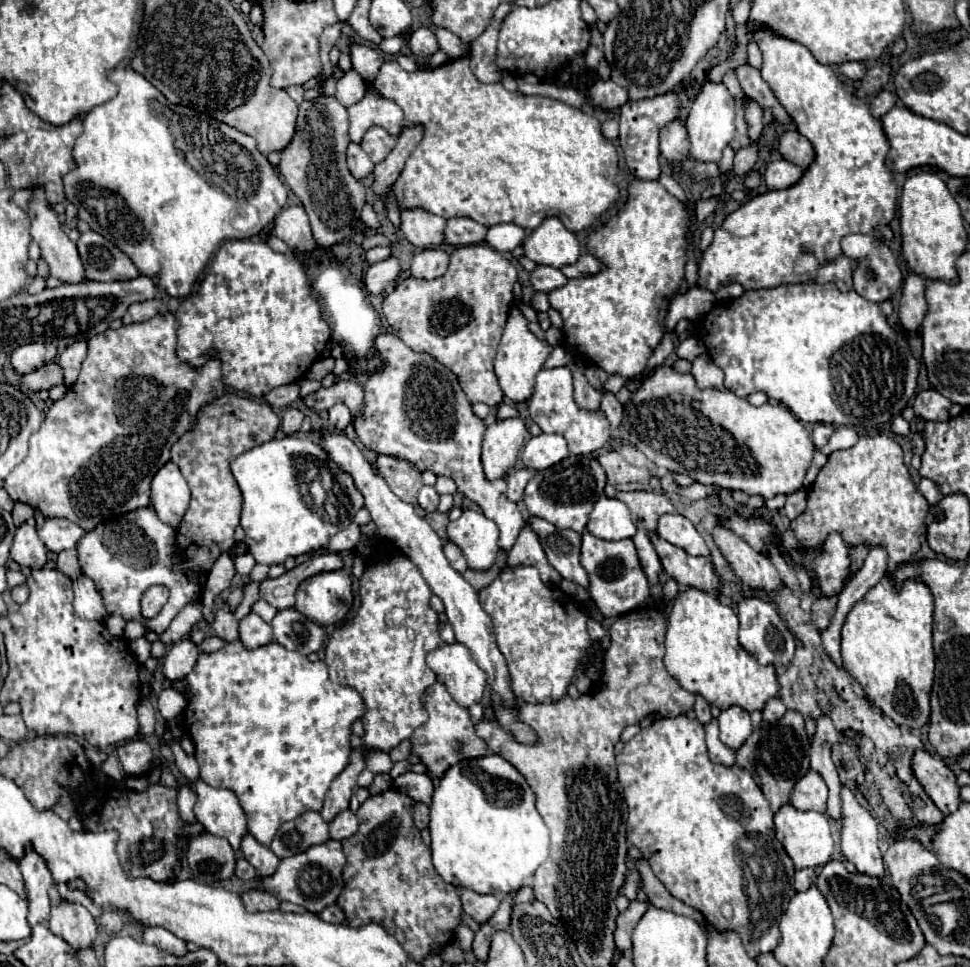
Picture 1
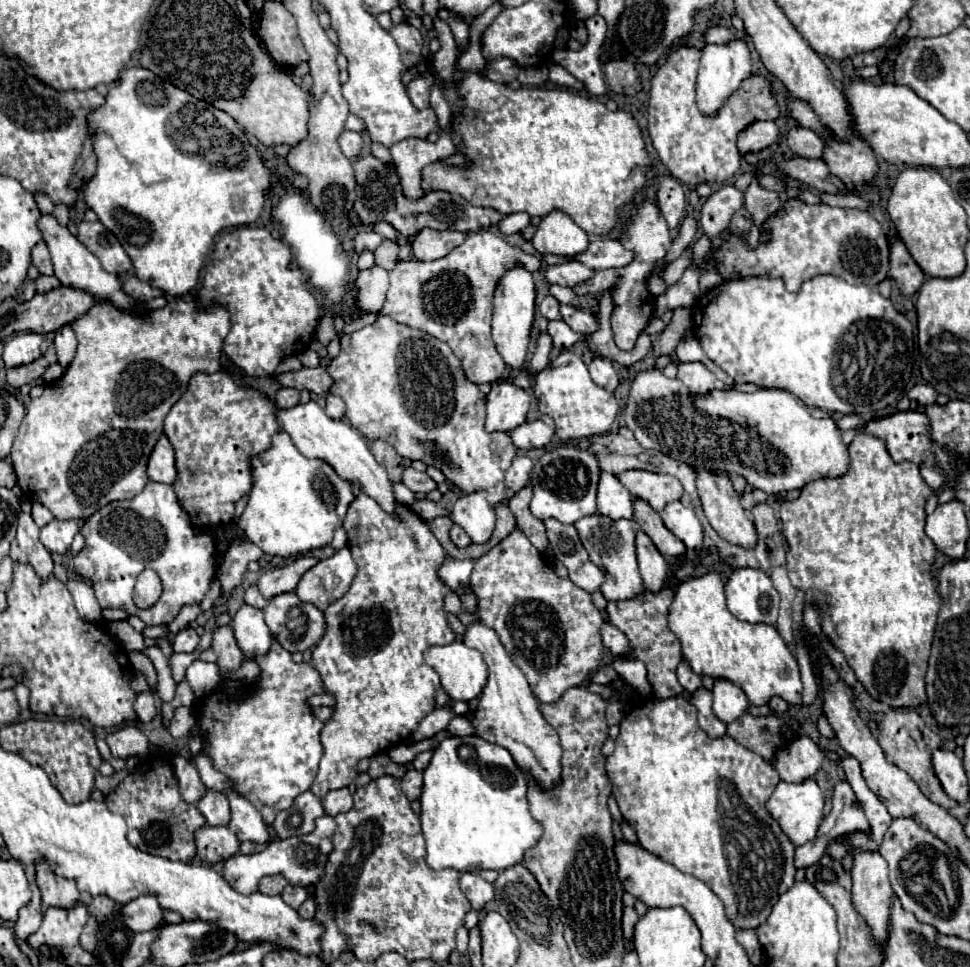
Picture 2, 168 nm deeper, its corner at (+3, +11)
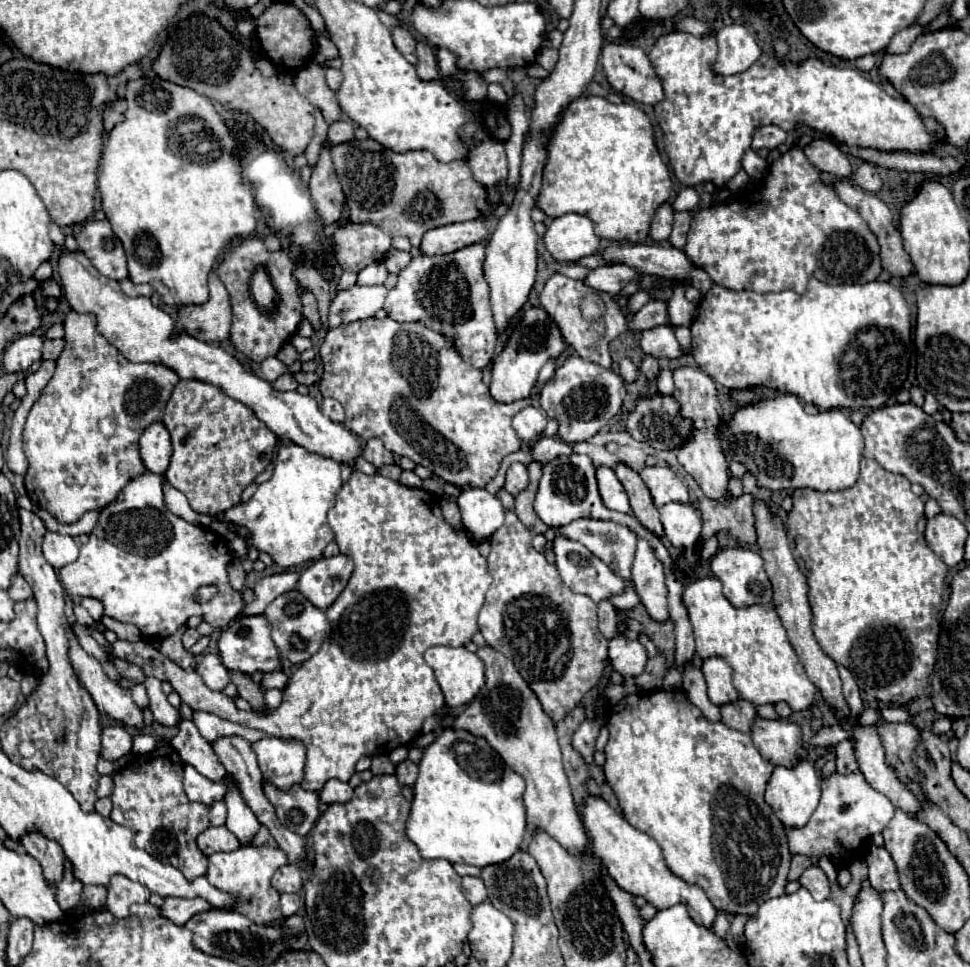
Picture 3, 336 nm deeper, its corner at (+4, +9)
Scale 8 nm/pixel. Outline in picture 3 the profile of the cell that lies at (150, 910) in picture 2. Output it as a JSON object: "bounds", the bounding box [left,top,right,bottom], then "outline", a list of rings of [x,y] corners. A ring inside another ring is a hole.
{"bounds":[106,874,150,918],"outline":[[[116,874],[114,878],[110,878],[106,906],[116,918],[128,918],[130,906],[136,902],[148,902],[148,896],[150,896],[150,890],[146,890],[146,886],[122,874]]]}

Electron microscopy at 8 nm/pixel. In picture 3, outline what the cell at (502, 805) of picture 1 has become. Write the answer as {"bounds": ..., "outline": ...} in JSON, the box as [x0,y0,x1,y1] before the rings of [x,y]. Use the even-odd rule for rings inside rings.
{"bounds":[406,728,526,868],"outline":[[[446,728],[424,748],[418,768],[418,780],[412,786],[414,800],[406,820],[406,836],[416,844],[422,858],[444,858],[452,864],[462,862],[484,868],[508,860],[520,848],[526,834],[526,812],[522,802],[524,780],[502,762],[498,752],[494,752],[484,738],[476,738],[466,730]]]}

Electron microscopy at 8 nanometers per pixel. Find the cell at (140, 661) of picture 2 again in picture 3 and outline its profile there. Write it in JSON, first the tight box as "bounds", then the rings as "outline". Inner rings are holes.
{"bounds":[144,678,180,726],"outline":[[[146,678],[144,686],[146,686],[148,696],[150,696],[150,710],[154,714],[154,720],[164,724],[164,726],[176,726],[180,720],[178,710],[174,706],[170,706],[170,702],[166,700],[166,696],[160,688],[160,680],[158,678]]]}

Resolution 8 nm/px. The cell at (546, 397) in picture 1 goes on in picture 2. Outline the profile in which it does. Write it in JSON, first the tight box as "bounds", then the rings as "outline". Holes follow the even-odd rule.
{"bounds":[533,350,619,440],"outline":[[[563,350],[559,356],[555,356],[545,370],[535,374],[533,380],[535,380],[533,394],[537,398],[539,410],[541,410],[541,414],[547,414],[553,418],[557,436],[561,440],[577,440],[577,438],[607,434],[611,424],[617,418],[619,404],[617,404],[615,396],[611,392],[599,388],[591,380],[585,362],[569,350]]]}

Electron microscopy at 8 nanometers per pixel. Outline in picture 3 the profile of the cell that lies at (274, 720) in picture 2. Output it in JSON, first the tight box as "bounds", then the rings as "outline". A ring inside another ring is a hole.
{"bounds":[252,738,306,790],"outline":[[[264,738],[260,742],[254,742],[252,748],[258,754],[258,764],[266,780],[282,790],[288,790],[292,784],[302,782],[306,752],[300,742]]]}

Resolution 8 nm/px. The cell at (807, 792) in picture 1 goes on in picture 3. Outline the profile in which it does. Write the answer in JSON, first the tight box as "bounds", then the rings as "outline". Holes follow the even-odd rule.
{"bounds":[750,716,806,766],"outline":[[[756,716],[750,728],[750,738],[760,754],[774,766],[792,766],[800,758],[806,758],[800,728],[792,722],[766,720]]]}

